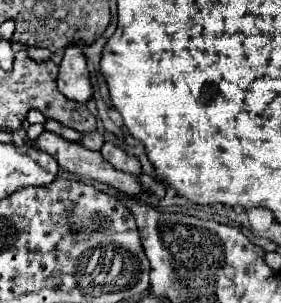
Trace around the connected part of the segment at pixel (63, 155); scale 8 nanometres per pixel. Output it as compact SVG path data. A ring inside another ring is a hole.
M44 132L38 140L40 140L38 142L40 150L48 152L60 164L60 168L64 168L66 172L76 174L80 178L98 180L106 186L116 188L118 192L122 192L126 196L144 194L144 188L142 188L138 176L116 170L110 162L106 162L102 158L100 152L92 152L80 144L72 144L52 132Z

